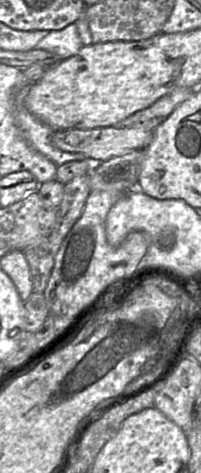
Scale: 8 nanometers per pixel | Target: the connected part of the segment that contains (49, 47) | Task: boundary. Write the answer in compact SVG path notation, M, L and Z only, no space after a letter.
M74 22L61 30L50 31L34 49L49 51L61 61L74 56L82 47L83 43L78 34L77 23Z

